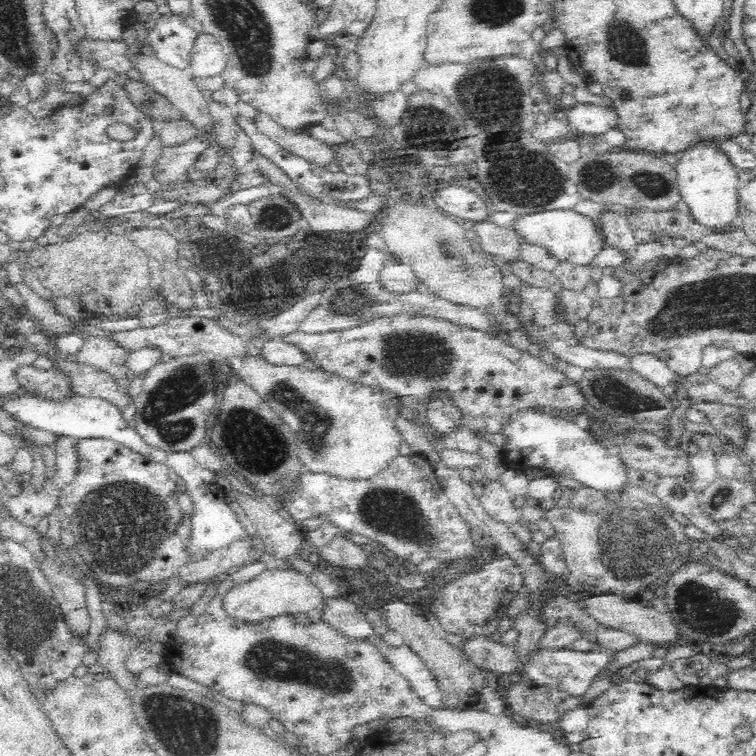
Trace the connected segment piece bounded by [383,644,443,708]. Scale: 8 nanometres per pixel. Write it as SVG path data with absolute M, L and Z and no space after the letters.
M404 644L398 647L387 646L383 651L384 656L392 663L394 669L403 674L410 682L417 696L420 696L432 708L443 707L438 682L424 661L418 658L417 653L412 652L412 649Z

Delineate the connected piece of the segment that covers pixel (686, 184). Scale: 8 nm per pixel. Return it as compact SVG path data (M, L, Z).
M708 136L708 138L700 138L690 143L684 150L678 153L678 161L675 162L677 170L677 183L682 199L688 204L692 218L699 224L704 226L712 226L719 230L730 228L732 223L736 223L738 214L738 192L740 186L736 175L734 164L728 158L726 151L722 149L722 139L718 137Z

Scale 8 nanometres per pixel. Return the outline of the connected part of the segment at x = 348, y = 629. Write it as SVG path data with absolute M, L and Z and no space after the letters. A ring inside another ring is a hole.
M326 598L326 610L322 619L330 622L335 629L352 638L368 638L374 634L365 611L359 603L343 598Z

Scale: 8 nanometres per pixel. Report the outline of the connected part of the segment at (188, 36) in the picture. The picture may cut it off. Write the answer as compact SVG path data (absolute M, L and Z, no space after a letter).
M164 12L155 23L154 30L148 30L144 42L162 62L180 70L189 70L190 56L198 35L185 23L184 17Z

